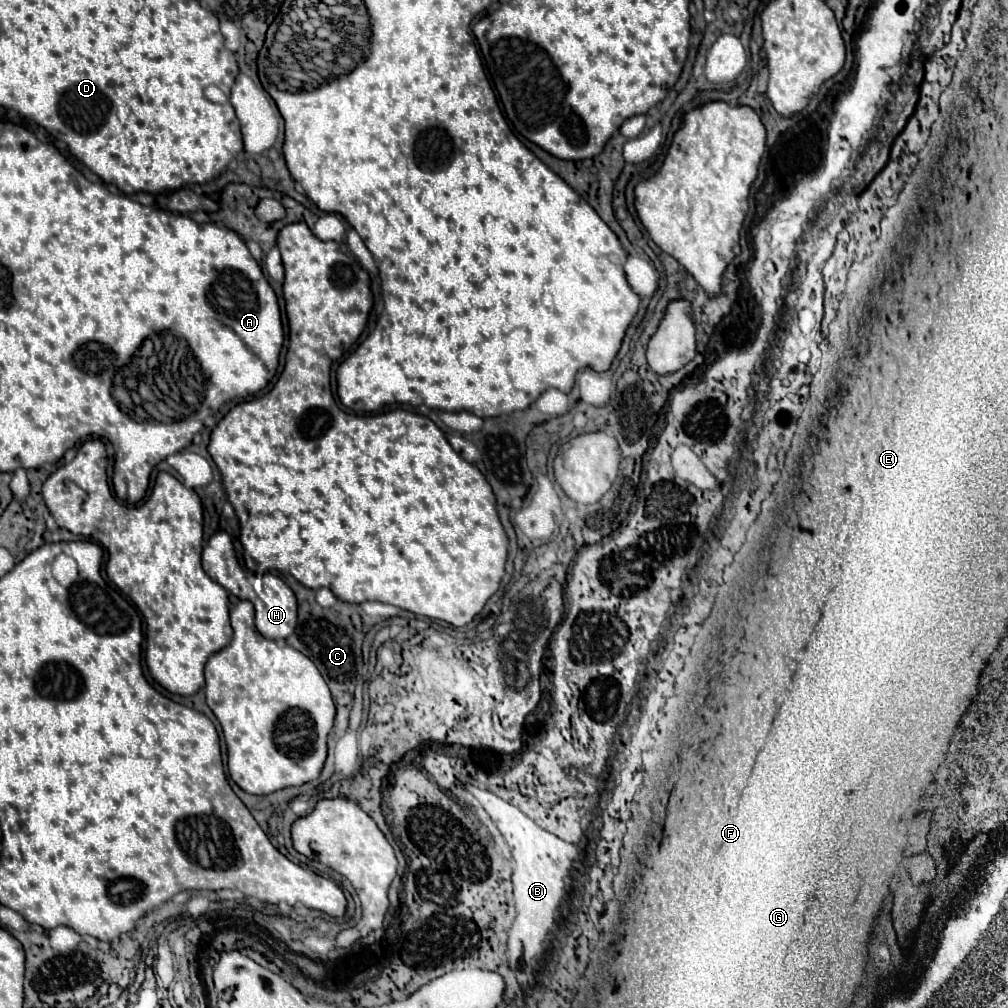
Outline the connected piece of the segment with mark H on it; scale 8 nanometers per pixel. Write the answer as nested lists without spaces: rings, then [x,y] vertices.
[[[218,532],[208,540],[208,544],[206,544],[204,552],[202,552],[202,568],[214,582],[218,582],[230,594],[236,594],[239,599],[252,602],[255,609],[256,630],[264,638],[268,638],[268,640],[284,640],[298,626],[298,605],[294,592],[284,582],[282,582],[282,592],[280,592],[280,586],[278,586],[280,578],[278,576],[270,572],[263,575],[254,574],[254,572],[238,564],[234,548],[232,548],[232,540],[230,540],[230,536],[226,532]]]

